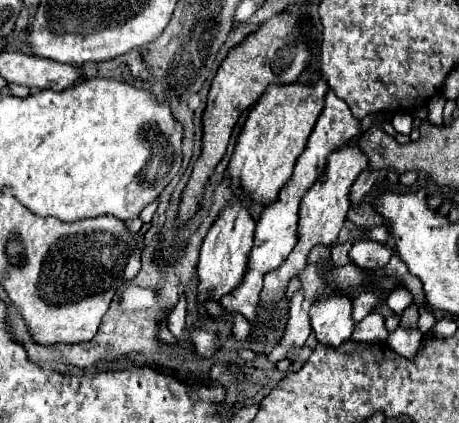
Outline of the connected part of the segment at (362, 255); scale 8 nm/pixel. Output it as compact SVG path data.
M359 240L349 250L351 260L357 266L363 266L365 270L381 270L389 262L391 254L393 250L389 246L381 242L373 242L373 240Z

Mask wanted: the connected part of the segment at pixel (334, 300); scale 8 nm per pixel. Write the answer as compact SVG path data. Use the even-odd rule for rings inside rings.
M319 296L311 304L313 330L317 340L327 346L339 346L351 338L353 320L351 320L351 304L347 296Z

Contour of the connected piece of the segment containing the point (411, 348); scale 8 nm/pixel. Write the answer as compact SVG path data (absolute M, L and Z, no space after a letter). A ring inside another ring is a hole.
M399 324L389 334L387 344L391 344L391 348L401 352L401 356L413 356L421 344L421 338L423 338L423 334L417 328L405 328Z

